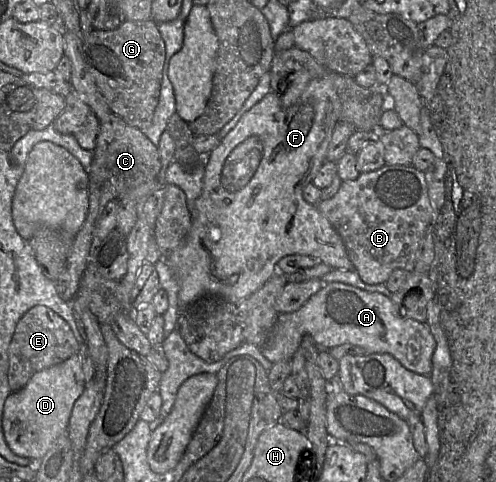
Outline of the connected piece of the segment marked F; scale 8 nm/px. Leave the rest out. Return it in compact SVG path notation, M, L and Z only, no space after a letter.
M314 79L312 80L290 107L284 107L273 92L265 95L257 104L242 115L237 125L221 139L219 145L209 153L208 162L205 167L203 186L200 196L192 203L188 203L188 209L191 215L191 227L186 235L184 243L171 253L161 255L160 260L169 267L172 274L179 284L179 311L188 309L192 304L205 296L215 296L223 298L229 302L238 303L251 294L259 290L276 272L276 264L278 261L288 255L305 255L317 259L320 263L324 263L333 269L338 270L354 270L346 252L341 236L332 226L329 220L323 216L316 208L316 205L307 203L302 195L302 188L307 183L313 184L313 179L322 164L326 160L326 152L331 139L332 131L339 121L341 113L341 101L337 94L336 88L330 79Z

